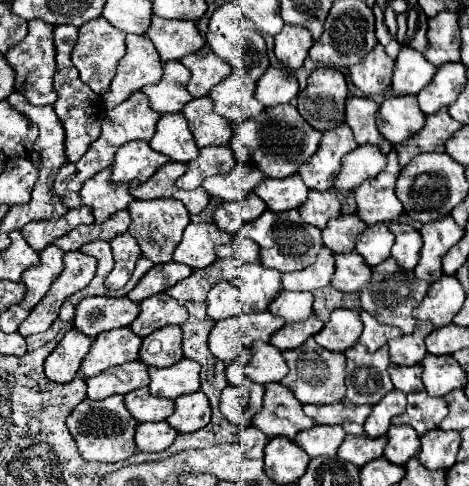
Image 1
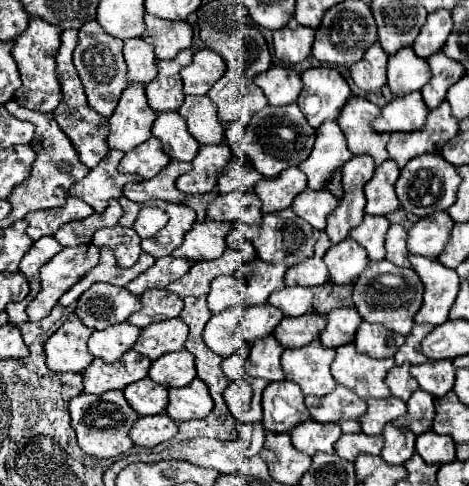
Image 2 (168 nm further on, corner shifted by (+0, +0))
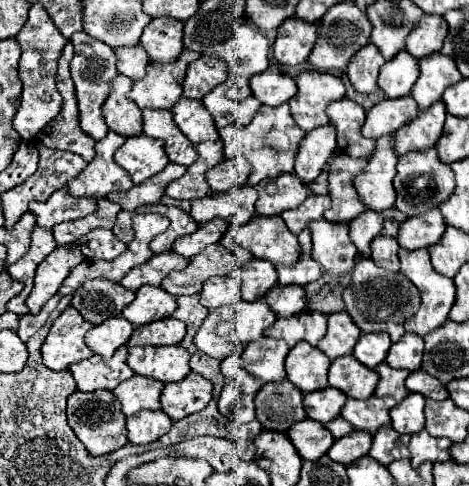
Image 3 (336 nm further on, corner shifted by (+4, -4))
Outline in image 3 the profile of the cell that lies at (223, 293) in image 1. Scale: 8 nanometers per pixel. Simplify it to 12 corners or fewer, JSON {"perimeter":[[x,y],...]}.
{"perimeter":[[231,276],[205,280],[199,302],[209,310],[233,304],[239,282]]}

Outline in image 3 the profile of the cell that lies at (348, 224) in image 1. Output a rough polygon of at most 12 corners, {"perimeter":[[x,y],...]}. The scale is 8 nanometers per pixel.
{"perimeter":[[365,160],[329,162],[331,208],[325,218],[351,222],[365,210],[353,186]]}

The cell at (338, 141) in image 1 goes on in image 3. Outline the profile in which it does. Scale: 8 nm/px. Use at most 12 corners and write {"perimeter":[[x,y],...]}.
{"perimeter":[[333,124],[305,134],[295,160],[303,184],[313,182],[337,142]]}

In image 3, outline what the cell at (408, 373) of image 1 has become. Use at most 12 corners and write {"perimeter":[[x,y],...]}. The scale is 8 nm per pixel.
{"perimeter":[[381,362],[375,372],[375,396],[393,396],[401,402],[407,370],[395,370]]}

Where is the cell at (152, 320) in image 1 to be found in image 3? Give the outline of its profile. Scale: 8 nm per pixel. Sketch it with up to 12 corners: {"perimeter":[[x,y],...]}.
{"perimeter":[[141,286],[123,308],[141,326],[171,316],[177,298],[163,288]]}

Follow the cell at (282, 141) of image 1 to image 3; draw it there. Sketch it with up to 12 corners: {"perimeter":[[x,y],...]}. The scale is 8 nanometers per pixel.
{"perimeter":[[289,104],[261,106],[243,128],[249,186],[293,172],[305,132]]}

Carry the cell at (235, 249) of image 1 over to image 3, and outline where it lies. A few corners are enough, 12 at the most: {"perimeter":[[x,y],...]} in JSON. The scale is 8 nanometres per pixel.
{"perimeter":[[251,186],[209,194],[191,202],[191,216],[205,224],[217,216],[231,220],[241,208],[249,216],[257,200]]}

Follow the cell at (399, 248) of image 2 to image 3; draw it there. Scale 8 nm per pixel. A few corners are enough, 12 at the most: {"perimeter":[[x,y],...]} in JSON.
{"perimeter":[[377,236],[371,242],[371,260],[379,268],[399,272],[393,236]]}

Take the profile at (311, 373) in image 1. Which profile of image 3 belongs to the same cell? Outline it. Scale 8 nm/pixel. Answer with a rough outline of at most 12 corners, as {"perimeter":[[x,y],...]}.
{"perimeter":[[293,346],[287,380],[325,388],[331,360],[315,346]]}

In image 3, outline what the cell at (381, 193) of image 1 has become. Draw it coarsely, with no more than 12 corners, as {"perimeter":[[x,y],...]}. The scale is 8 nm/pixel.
{"perimeter":[[379,138],[355,178],[359,198],[381,212],[393,206],[393,138]]}

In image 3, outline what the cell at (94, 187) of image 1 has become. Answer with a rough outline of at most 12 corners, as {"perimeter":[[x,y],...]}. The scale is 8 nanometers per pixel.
{"perimeter":[[107,132],[95,158],[69,180],[73,196],[105,198],[133,188],[113,154],[125,136]]}

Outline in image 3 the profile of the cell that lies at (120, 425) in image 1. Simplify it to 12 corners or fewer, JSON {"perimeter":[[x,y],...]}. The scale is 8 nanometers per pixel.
{"perimeter":[[111,390],[73,392],[67,418],[91,456],[129,442]]}

